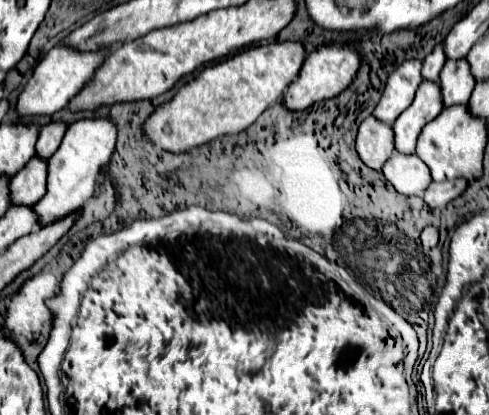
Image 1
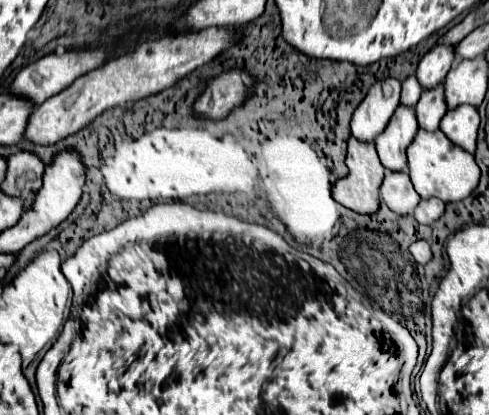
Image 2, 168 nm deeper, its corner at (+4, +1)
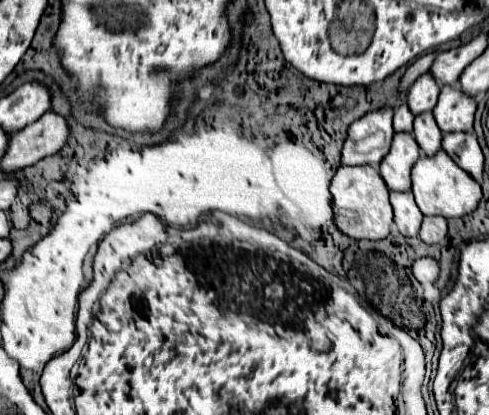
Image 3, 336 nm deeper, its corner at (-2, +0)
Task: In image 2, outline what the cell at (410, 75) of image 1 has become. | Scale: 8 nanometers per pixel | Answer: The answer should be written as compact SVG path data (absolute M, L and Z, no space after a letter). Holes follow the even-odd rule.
M386 77L376 81L364 101L354 111L350 131L360 141L374 141L384 127L388 125L392 113L400 105L400 91L402 81L394 77Z

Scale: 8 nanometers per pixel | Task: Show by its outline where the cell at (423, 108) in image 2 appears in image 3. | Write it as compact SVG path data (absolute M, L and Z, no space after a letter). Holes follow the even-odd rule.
M424 112L414 120L414 140L418 142L424 156L434 156L442 148L442 132L432 112Z

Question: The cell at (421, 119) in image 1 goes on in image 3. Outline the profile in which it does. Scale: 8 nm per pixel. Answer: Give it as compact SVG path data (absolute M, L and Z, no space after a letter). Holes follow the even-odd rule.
M394 134L392 148L380 164L380 176L392 192L410 192L410 172L420 158L420 148L412 134Z

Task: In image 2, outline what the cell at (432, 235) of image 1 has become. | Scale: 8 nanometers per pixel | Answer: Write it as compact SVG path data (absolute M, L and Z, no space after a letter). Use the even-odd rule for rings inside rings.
M418 239L418 241L414 241L414 243L410 245L410 253L412 253L414 261L420 263L420 265L424 265L424 263L428 263L428 261L432 259L430 243L428 243L426 239Z

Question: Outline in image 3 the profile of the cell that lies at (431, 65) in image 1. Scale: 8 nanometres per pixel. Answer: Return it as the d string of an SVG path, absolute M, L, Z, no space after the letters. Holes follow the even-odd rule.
M402 104L394 112L394 132L412 132L412 122L414 122L414 116L410 114L408 106Z

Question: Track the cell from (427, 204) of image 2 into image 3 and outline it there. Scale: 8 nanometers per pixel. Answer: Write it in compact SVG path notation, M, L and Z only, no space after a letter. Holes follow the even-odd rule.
M426 216L420 228L420 240L426 244L440 244L446 238L446 220L442 216Z

